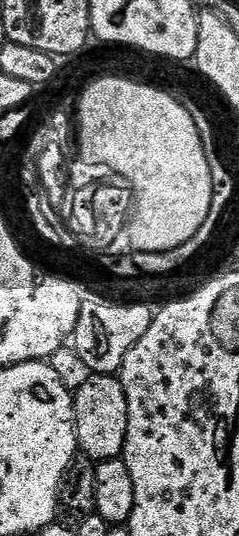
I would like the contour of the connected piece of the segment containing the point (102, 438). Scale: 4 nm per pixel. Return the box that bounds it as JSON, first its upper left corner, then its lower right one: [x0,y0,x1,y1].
[73,373,127,461]

